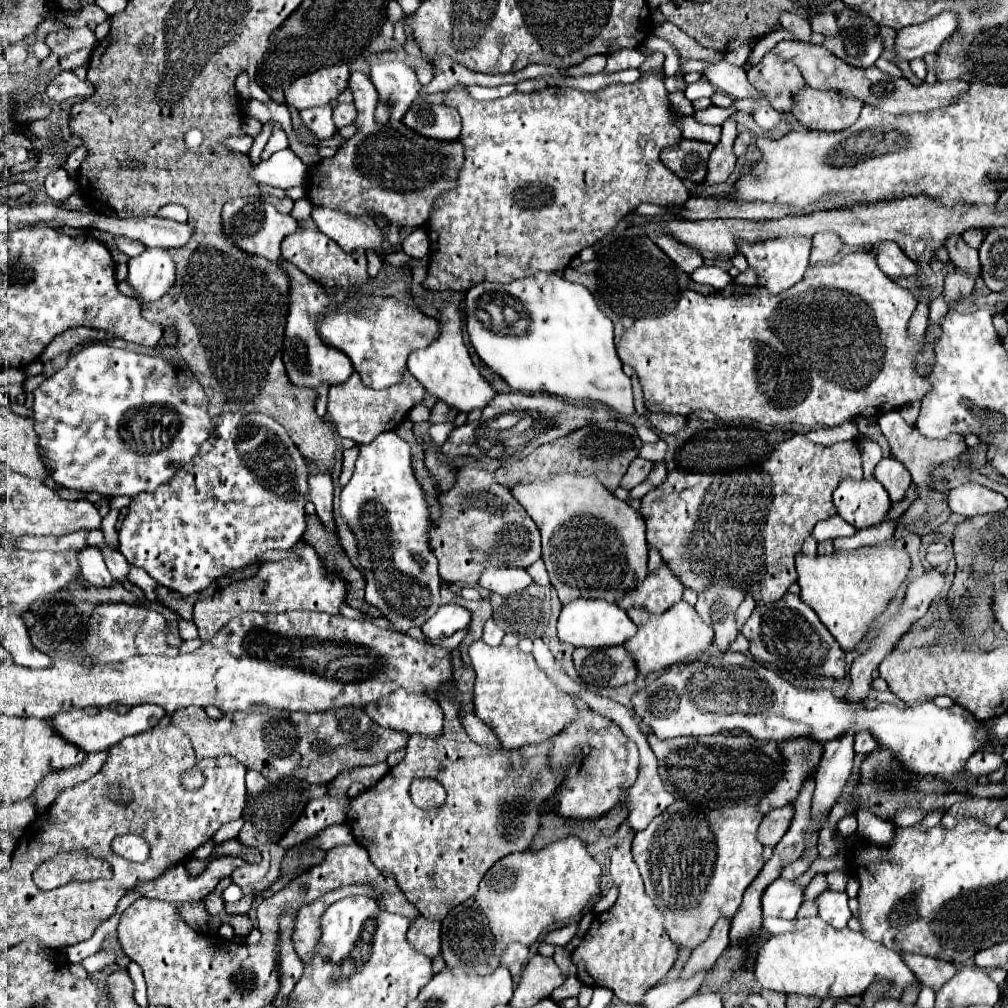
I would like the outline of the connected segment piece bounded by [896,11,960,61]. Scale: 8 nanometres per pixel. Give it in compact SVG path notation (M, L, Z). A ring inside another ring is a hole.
M942 11L940 15L920 23L910 25L908 29L898 31L896 51L900 59L916 59L924 57L926 53L934 53L940 49L940 45L952 37L952 33L958 29L958 13Z

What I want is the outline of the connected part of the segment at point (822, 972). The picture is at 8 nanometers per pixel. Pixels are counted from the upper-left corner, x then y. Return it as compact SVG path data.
M818 915L806 919L796 917L792 931L768 937L758 949L754 973L762 989L818 995L822 999L860 995L874 979L888 979L902 989L916 981L914 973L894 949L888 949L882 943L874 943L862 933L850 931L848 927L834 929Z

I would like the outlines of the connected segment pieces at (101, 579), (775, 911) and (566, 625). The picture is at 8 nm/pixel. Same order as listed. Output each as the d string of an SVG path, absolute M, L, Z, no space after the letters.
M84 547L80 551L80 571L82 571L82 577L94 587L114 585L114 579L112 579L110 571L104 565L102 553L94 547Z
M778 877L770 887L766 887L762 895L762 913L764 917L782 917L794 919L804 899L804 887L796 881L788 881Z
M574 599L562 607L558 617L558 637L564 643L574 647L610 647L622 645L636 633L636 625L630 621L626 611L622 611L616 603L608 603L604 599Z

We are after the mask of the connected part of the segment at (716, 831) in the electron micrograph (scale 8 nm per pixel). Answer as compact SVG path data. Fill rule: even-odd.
M674 801L632 843L646 893L666 917L666 931L682 949L694 949L710 935L718 917L734 917L746 887L762 871L762 843L756 839L762 821L758 805L732 809L696 809L688 801Z

